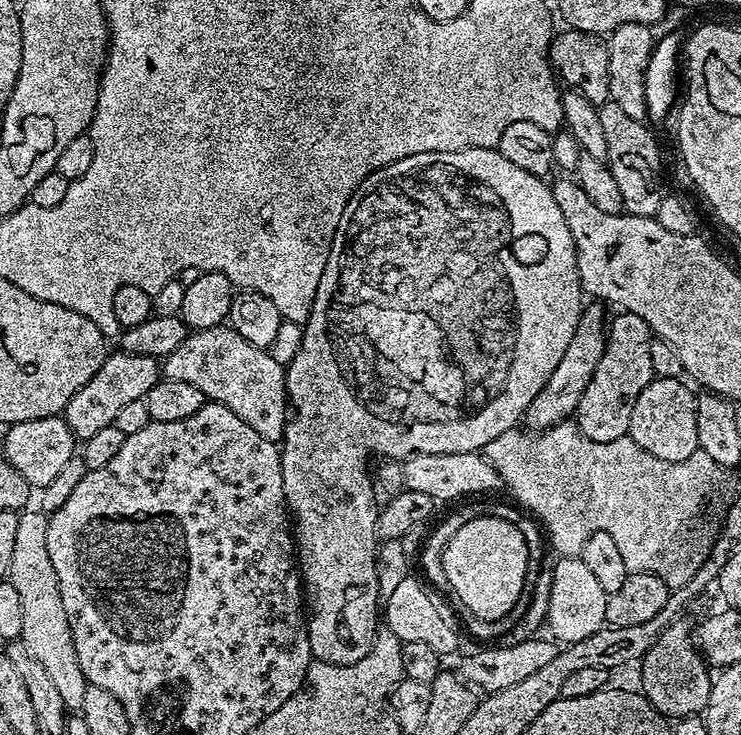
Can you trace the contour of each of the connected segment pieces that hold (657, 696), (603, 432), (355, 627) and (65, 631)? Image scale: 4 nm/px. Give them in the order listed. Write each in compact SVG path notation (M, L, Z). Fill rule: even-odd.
M683 622L672 624L657 638L654 646L650 646L650 650L646 650L644 659L639 661L639 668L641 684L639 687L642 689L642 695L651 702L654 711L659 712L661 716L665 718L673 718L672 716L676 716L675 718L695 717L697 714L703 713L704 709L708 707L713 677L708 676L708 672L710 673L709 665L700 655L690 628L687 628Z
M621 311L607 321L606 331L608 337L602 350L602 356L598 358L598 366L594 366L594 374L590 374L590 382L586 385L586 391L582 393L576 407L574 423L590 442L614 442L618 438L627 436L630 424L630 410L634 410L634 402L642 390L646 390L648 383L654 379L654 373L650 366L650 346L654 339L652 327L641 316L626 311Z
M467 148L457 152L427 152L426 154L410 154L410 158L402 158L380 168L374 174L370 174L362 183L356 187L355 194L346 202L346 210L342 210L342 218L336 227L336 233L330 245L330 254L326 262L326 270L318 282L318 290L314 294L312 309L308 319L304 321L304 337L302 338L298 350L294 354L292 361L287 364L284 374L284 385L288 388L288 402L290 405L290 415L288 425L284 428L284 439L279 445L280 465L282 466L282 482L284 483L284 499L286 507L294 521L294 544L298 549L298 571L302 577L302 588L306 593L306 623L308 625L308 642L313 657L317 661L330 665L347 665L358 662L368 651L372 649L373 637L378 631L378 597L376 590L375 562L378 549L378 537L376 535L376 517L378 508L372 500L370 482L370 464L368 466L368 455L373 452L376 458L387 458L389 461L403 461L405 458L420 454L462 454L463 452L480 452L498 434L506 434L513 431L523 421L524 412L534 402L534 397L538 395L538 390L546 386L550 374L554 374L554 366L558 366L558 361L562 359L562 354L566 354L566 346L570 346L570 338L574 338L574 326L578 326L578 318L582 311L580 296L582 289L578 270L576 269L576 247L570 238L570 232L566 222L562 218L562 212L552 198L551 187L543 179L526 170L514 166L496 148ZM312 448L316 451L316 456L324 460L324 472L312 472Z
M40 510L28 511L19 513L20 521L14 537L14 559L8 571L10 583L14 590L18 590L18 598L22 598L22 644L40 663L42 670L46 670L67 707L78 710L82 706L86 681L74 654L66 610L62 610L58 578L54 574L54 566L50 566L50 550L46 550L48 516Z

